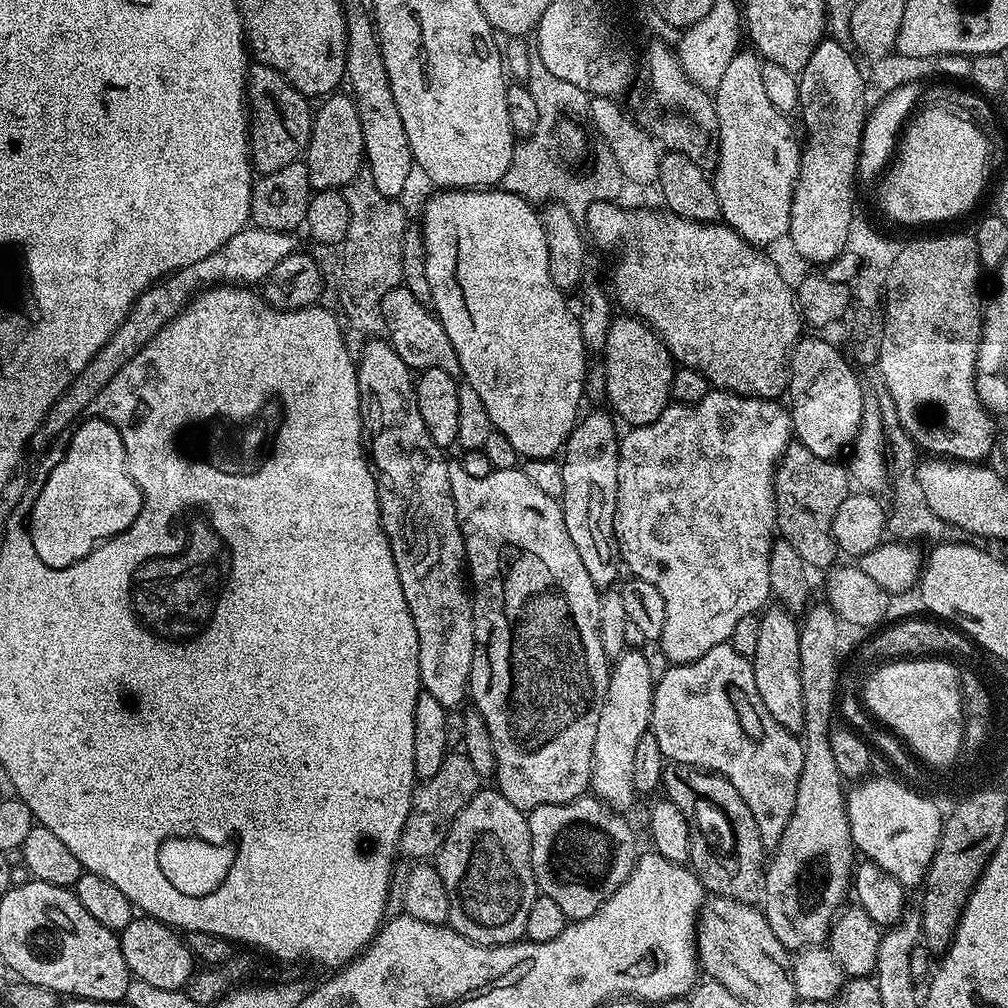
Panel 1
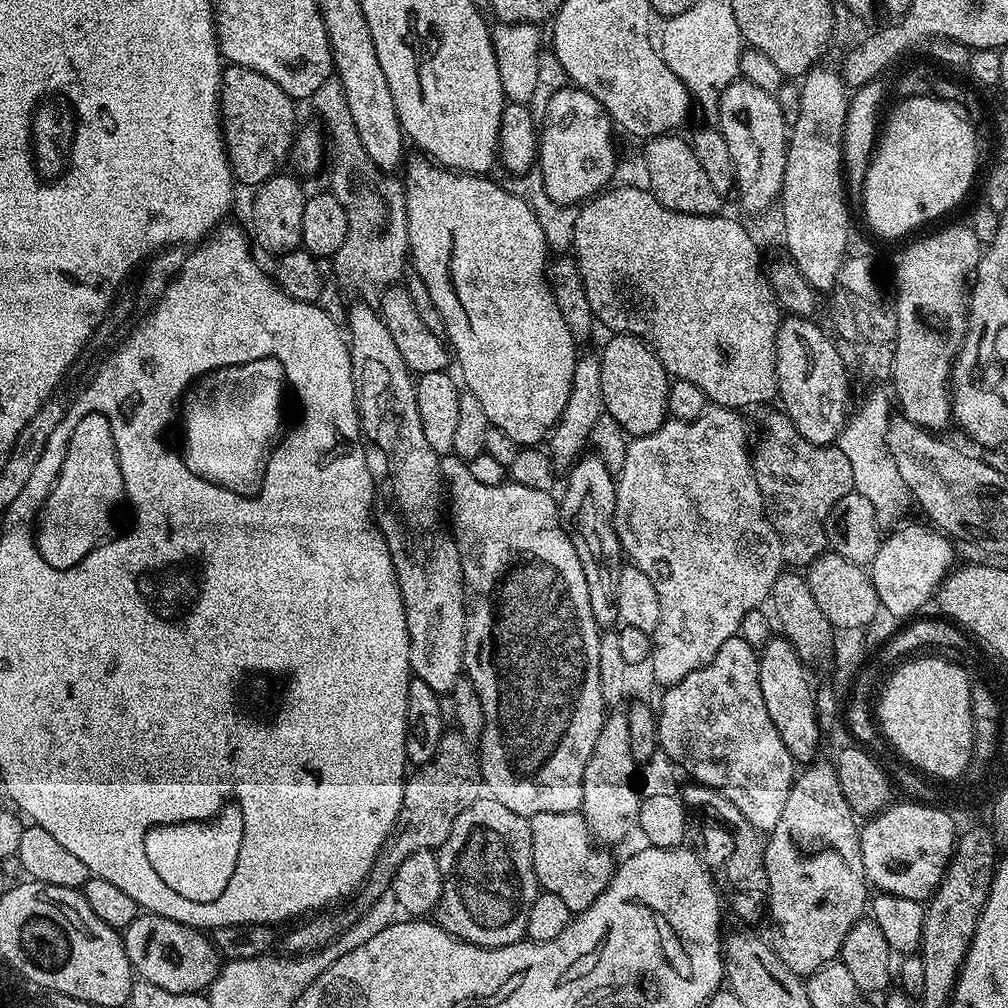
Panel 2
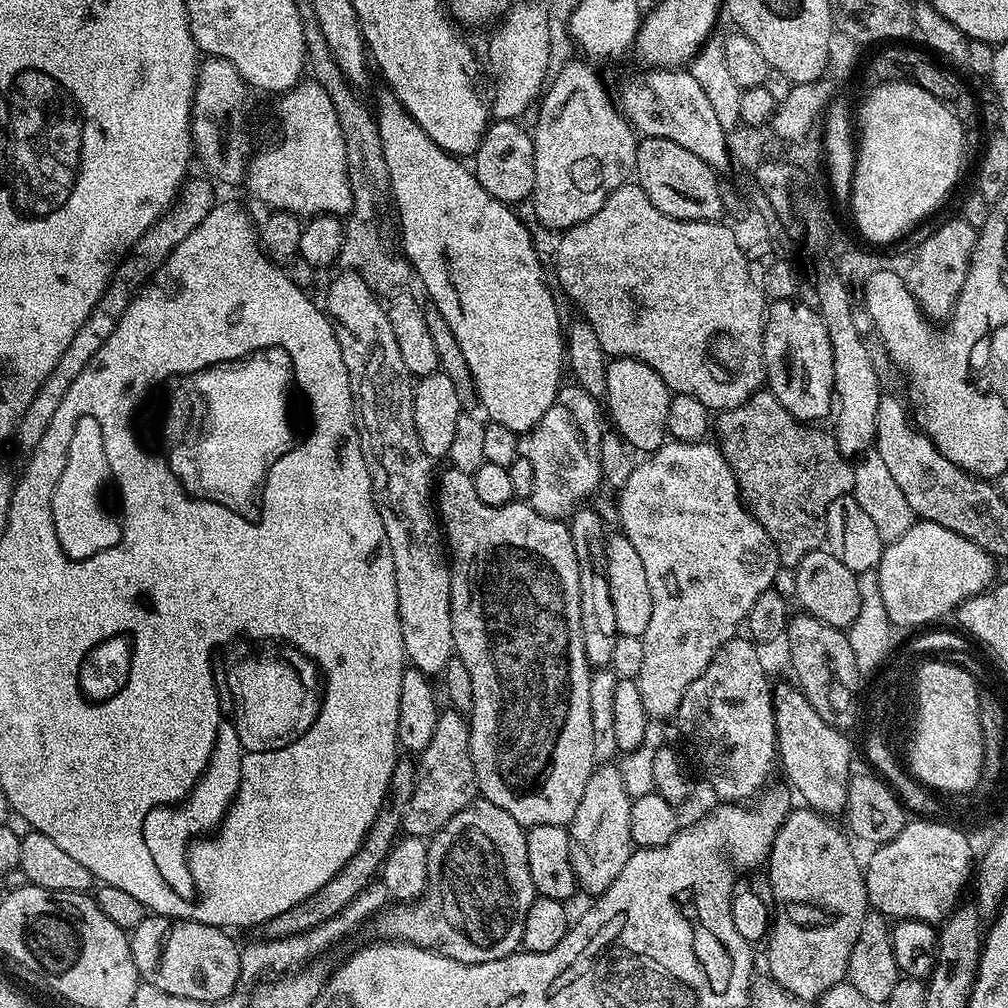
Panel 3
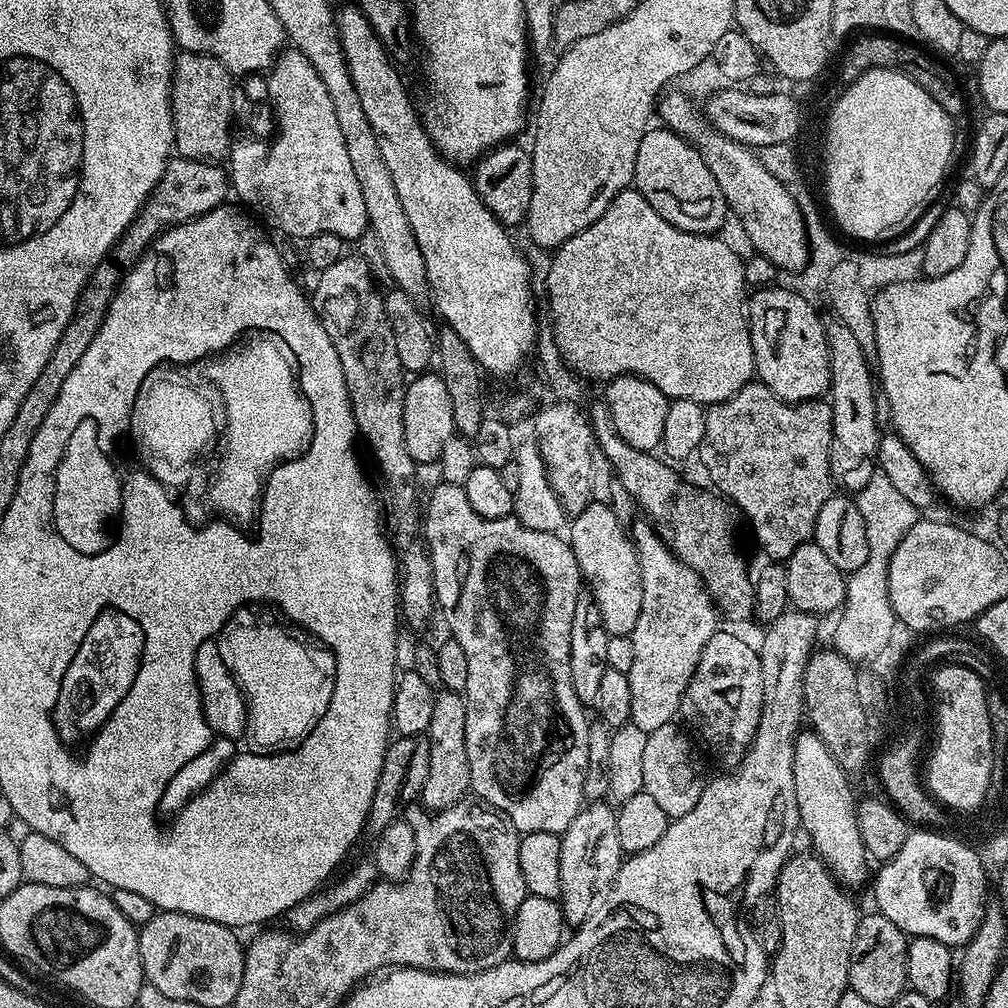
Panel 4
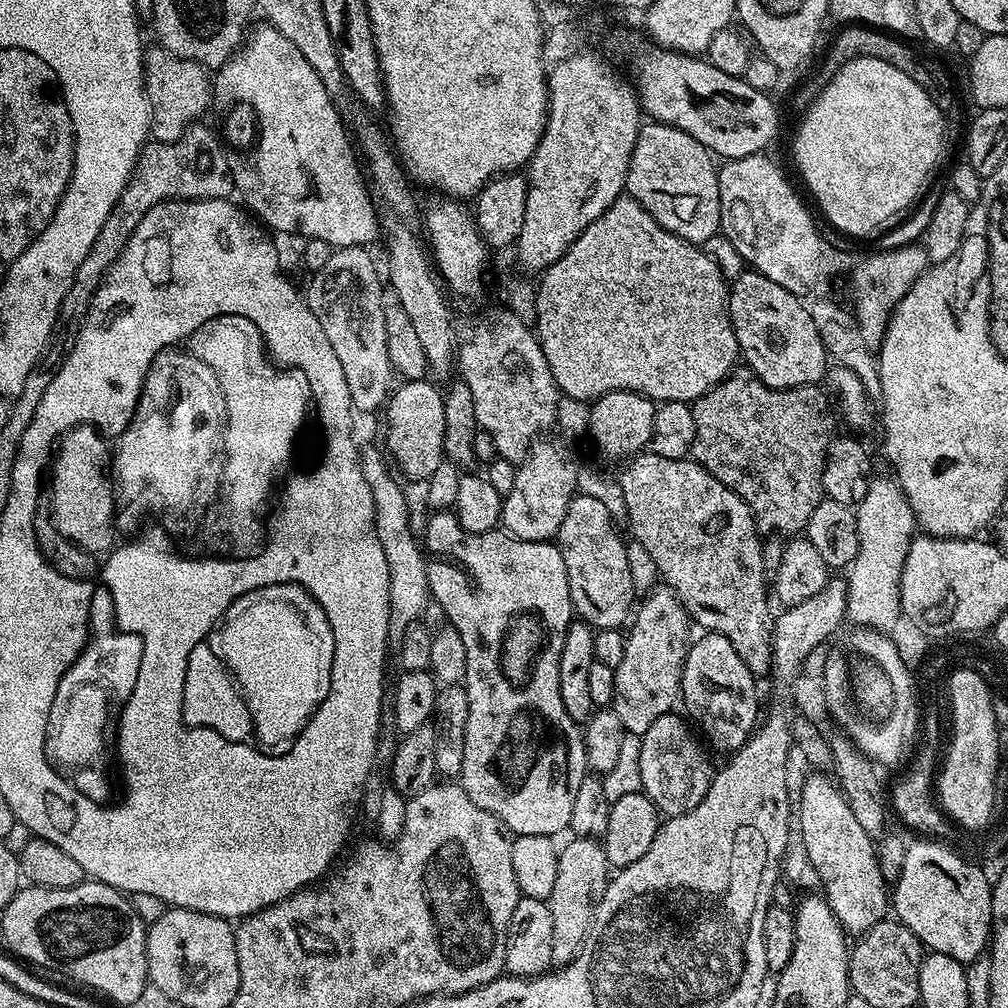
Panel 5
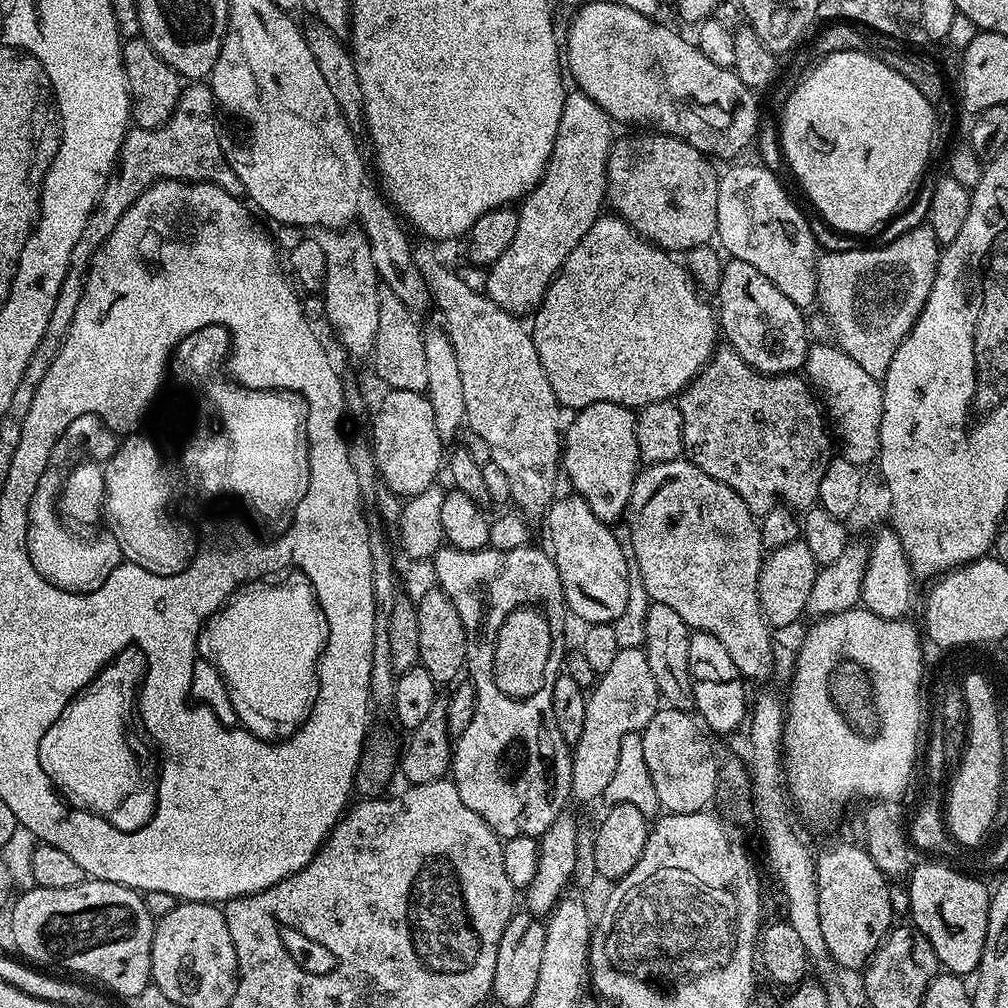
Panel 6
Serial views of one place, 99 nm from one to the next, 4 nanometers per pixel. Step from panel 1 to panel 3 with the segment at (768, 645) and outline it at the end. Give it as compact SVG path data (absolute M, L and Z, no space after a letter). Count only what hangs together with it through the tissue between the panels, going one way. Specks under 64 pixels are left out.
M795 683L775 685L772 709L776 715L778 764L781 769L784 767L785 778L813 812L822 812L829 818L839 817L847 806L848 781L854 772L852 744L844 737L847 735L822 719Z

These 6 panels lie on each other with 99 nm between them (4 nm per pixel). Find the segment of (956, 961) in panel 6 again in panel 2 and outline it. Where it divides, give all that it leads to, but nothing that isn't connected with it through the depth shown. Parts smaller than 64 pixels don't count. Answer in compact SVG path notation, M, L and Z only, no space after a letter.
M893 803L860 828L862 866L868 883L877 893L927 901L942 882L944 869L952 861L958 827L948 812L931 803Z

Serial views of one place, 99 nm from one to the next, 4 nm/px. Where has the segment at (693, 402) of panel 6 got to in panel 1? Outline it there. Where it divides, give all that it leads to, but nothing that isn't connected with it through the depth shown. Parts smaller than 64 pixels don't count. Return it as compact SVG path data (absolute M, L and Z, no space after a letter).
M798 442L788 445L784 457L776 466L776 526L779 535L788 540L794 546L794 550L798 550L798 554L802 554L809 569L828 567L831 569L837 563L835 560L836 556L838 557L838 549L836 538L832 533L832 523L838 506L842 506L842 502L849 494L849 469L843 463L840 465L840 462L836 460L818 458L814 454L810 454L810 450L806 450L806 446L802 446Z

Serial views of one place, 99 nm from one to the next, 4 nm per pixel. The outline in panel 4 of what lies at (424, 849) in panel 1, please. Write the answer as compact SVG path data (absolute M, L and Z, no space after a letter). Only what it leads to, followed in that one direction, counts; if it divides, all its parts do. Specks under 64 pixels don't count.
M437 691L426 735L430 746L430 770L426 770L426 782L418 800L429 813L441 812L461 803L472 786L470 758L466 758L466 702L461 693Z

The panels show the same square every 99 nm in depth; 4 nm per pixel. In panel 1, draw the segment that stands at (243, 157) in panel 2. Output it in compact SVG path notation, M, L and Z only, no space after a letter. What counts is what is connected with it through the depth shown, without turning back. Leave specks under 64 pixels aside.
M259 62L250 68L250 79L246 84L246 96L250 101L250 151L252 153L252 167L257 173L263 174L281 170L284 166L299 161L308 151L314 108L309 97L303 96L288 79L278 70Z

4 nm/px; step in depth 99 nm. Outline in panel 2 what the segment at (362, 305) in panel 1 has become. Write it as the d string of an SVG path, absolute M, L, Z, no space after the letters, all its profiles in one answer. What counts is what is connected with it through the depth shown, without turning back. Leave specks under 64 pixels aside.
M335 74L326 78L322 86L318 86L318 90L310 97L310 104L316 107L318 115L324 116L323 127L332 131L330 152L336 157L332 160L330 191L336 195L338 202L342 202L348 223L346 242L342 242L336 255L331 257L330 264L342 287L372 302L387 288L399 285L406 276L410 253L404 185L395 175L383 172L374 164L370 154L366 154L366 146L362 146L358 130L354 130L354 118L350 118L346 90L342 90L342 82Z

